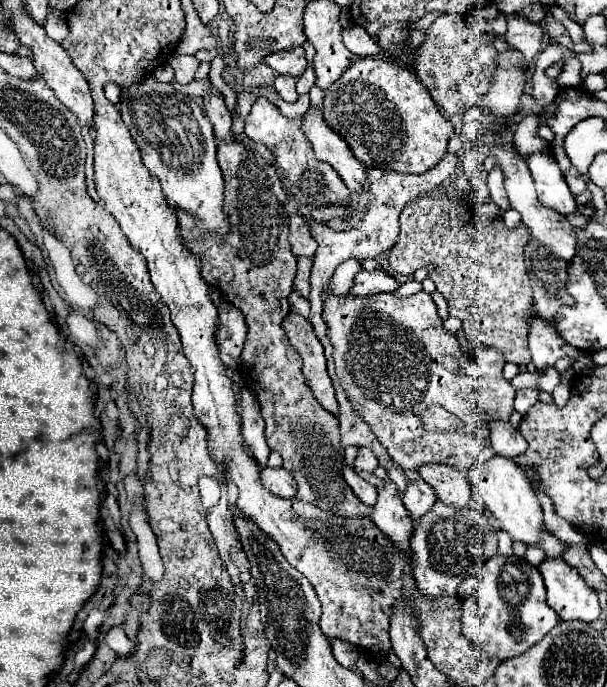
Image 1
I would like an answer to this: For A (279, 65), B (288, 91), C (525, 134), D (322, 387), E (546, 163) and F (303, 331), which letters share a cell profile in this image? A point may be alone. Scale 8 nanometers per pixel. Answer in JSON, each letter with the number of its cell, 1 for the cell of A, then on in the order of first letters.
{"A":1,"B":2,"C":3,"D":4,"E":5,"F":4}

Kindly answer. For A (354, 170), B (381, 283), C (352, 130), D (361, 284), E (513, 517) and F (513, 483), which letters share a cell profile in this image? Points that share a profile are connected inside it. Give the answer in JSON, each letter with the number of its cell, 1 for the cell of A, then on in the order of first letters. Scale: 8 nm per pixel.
{"A":1,"B":2,"C":3,"D":2,"E":4,"F":4}

